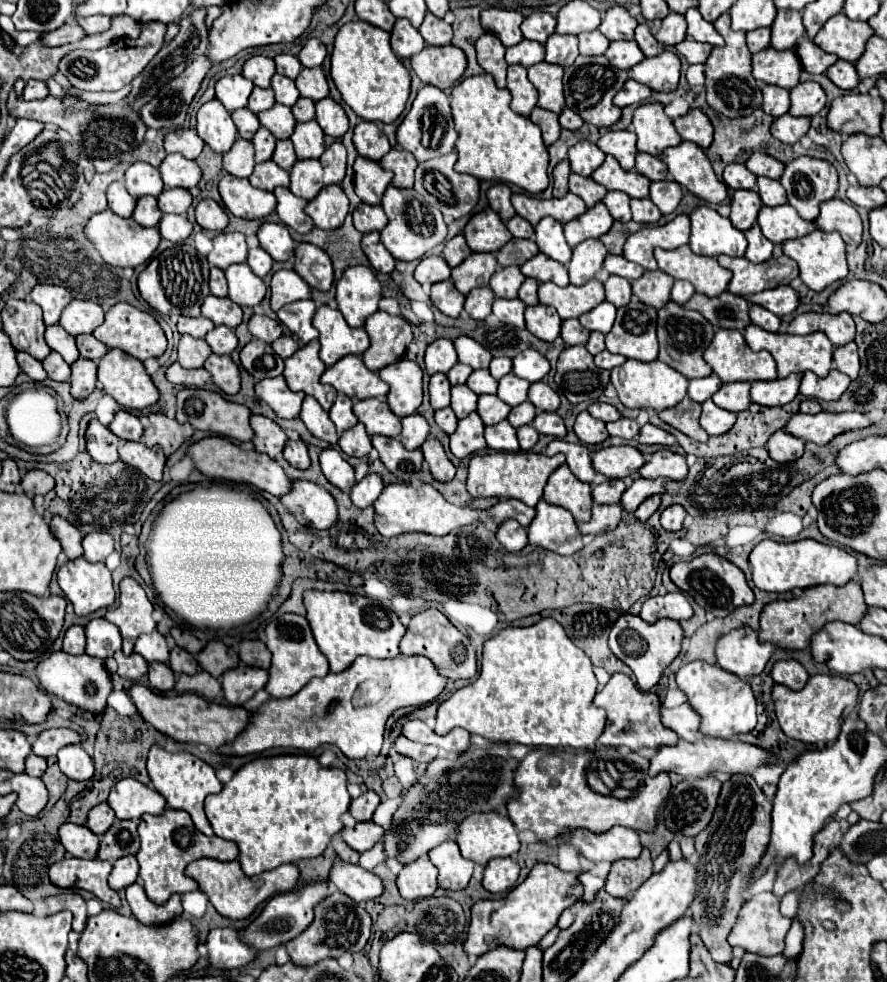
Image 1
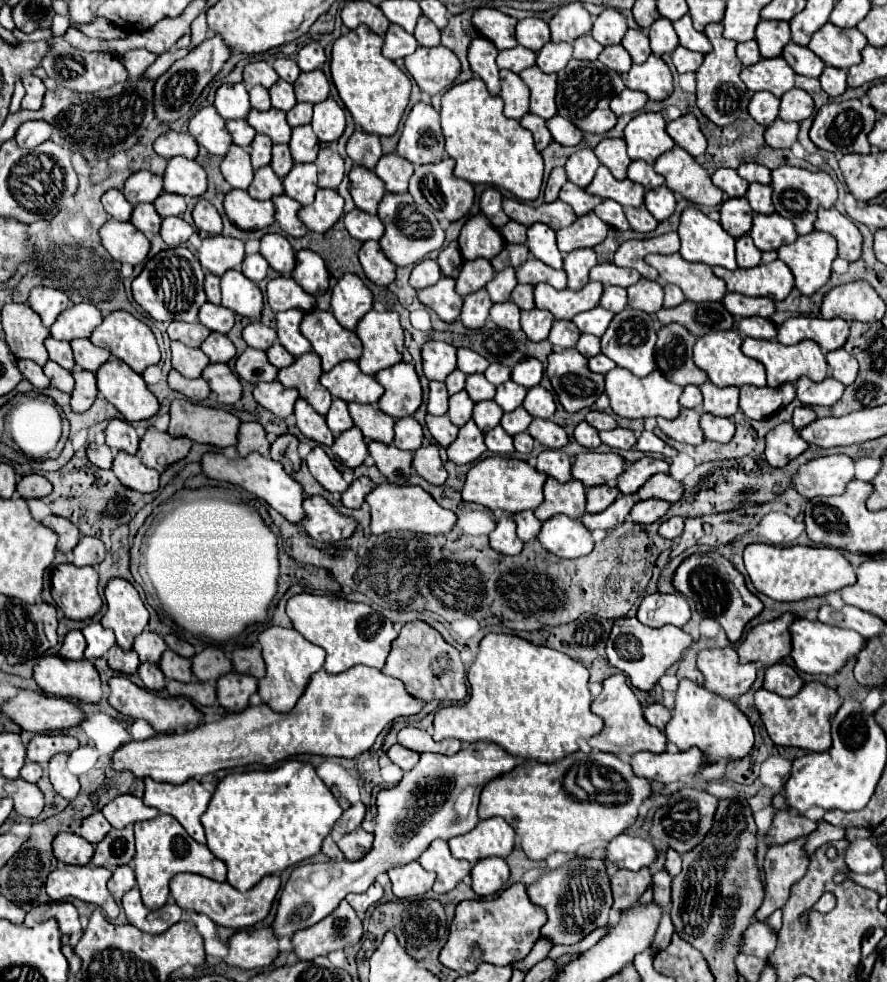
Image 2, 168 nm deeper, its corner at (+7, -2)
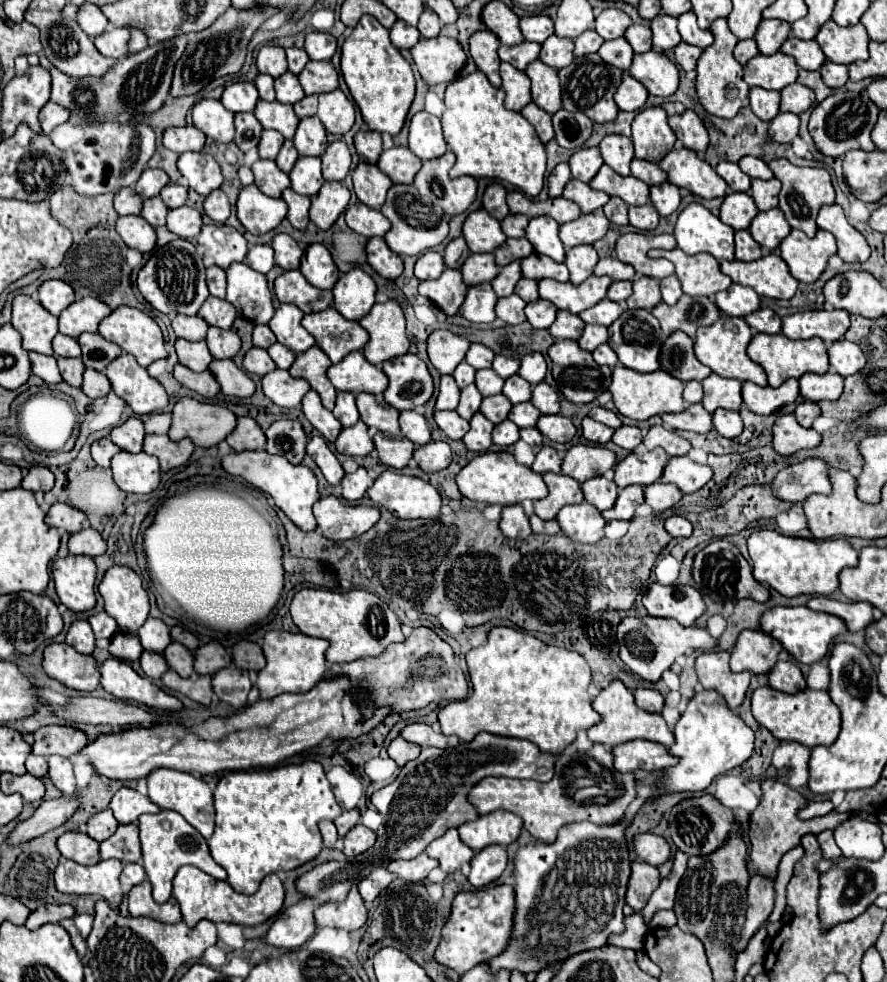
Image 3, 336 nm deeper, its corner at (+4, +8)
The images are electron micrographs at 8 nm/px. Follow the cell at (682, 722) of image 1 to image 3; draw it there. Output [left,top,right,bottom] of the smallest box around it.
[634,689,664,713]

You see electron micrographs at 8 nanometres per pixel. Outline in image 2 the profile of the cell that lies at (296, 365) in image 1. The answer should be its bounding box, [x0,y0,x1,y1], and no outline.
[279,353,331,415]

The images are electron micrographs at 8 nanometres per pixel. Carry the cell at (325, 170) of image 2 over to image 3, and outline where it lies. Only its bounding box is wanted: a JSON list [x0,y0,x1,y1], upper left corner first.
[322,141,350,181]

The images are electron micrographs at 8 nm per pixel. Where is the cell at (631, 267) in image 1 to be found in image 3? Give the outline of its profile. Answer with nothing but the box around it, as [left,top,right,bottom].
[594,257,636,281]

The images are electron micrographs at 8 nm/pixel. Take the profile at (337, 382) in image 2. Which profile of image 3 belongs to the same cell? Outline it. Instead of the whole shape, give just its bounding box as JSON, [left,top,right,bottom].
[328,351,388,395]

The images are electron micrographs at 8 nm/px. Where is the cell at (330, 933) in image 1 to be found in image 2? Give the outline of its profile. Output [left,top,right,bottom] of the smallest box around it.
[291,901,363,961]

